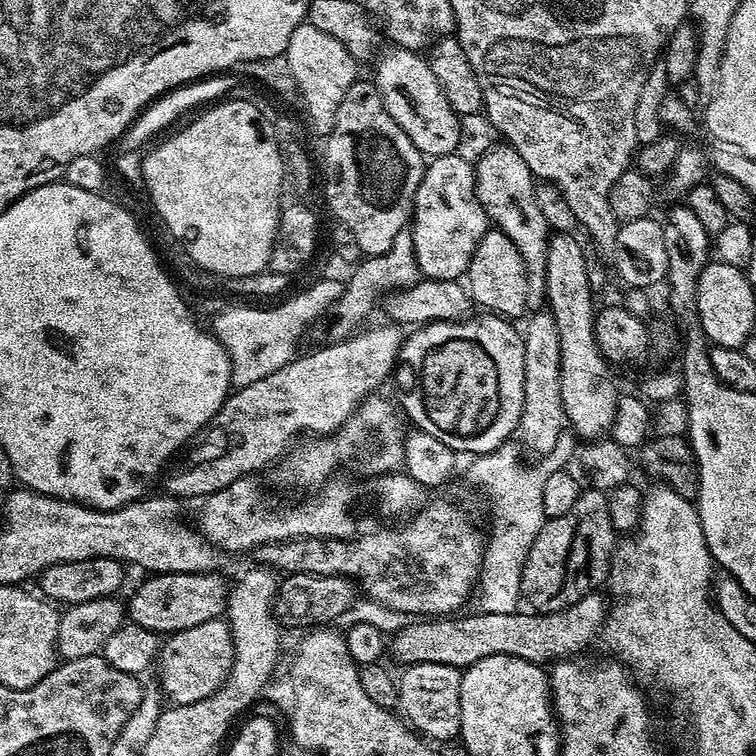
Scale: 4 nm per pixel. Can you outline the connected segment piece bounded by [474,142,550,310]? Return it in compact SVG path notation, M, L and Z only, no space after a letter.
M500 142L489 152L482 154L482 158L474 167L476 169L476 193L482 210L498 231L506 234L506 238L510 238L510 242L518 246L518 254L522 254L522 262L526 270L526 309L543 309L546 304L546 250L550 239L550 229L538 210L538 202L534 202L536 184L530 166L522 162L522 154L518 154L518 150L514 150L507 143Z

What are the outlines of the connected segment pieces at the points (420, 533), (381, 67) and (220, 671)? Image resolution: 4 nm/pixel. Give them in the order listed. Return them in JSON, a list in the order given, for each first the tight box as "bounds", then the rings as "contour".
[{"bounds":[251,504,485,618],"contour":[[[428,504],[413,520],[408,520],[405,524],[400,524],[397,528],[380,528],[377,532],[368,532],[365,536],[360,536],[357,540],[348,540],[349,538],[329,538],[326,536],[306,536],[301,540],[284,540],[282,542],[273,542],[273,544],[258,544],[252,549],[251,559],[256,560],[257,565],[275,570],[280,574],[291,574],[294,572],[309,572],[315,576],[346,576],[349,580],[358,585],[359,591],[363,593],[367,599],[374,603],[381,603],[382,606],[389,607],[390,610],[400,611],[407,614],[409,617],[431,616],[434,618],[441,617],[443,614],[452,614],[463,606],[469,592],[473,591],[477,579],[480,575],[480,564],[483,562],[485,537],[481,534],[474,525],[468,521],[468,516],[460,508],[455,508],[452,504]]]},{"bounds":[374,47,460,158],"contour":[[[389,47],[389,52],[376,64],[374,83],[380,92],[384,109],[402,126],[406,138],[425,158],[450,156],[456,151],[460,122],[456,111],[446,102],[434,70],[430,70],[427,59],[420,52],[411,52],[405,48]]]},{"bounds":[158,619,236,705],"contour":[[[227,619],[198,622],[198,626],[190,626],[190,630],[173,632],[161,643],[158,653],[158,688],[173,705],[210,698],[210,694],[214,694],[214,690],[218,690],[226,682],[235,653],[236,647],[232,644],[232,630]]]}]

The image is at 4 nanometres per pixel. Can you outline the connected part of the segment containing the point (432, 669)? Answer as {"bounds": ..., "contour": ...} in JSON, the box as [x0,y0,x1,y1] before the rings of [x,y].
{"bounds":[398,662,461,741],"contour":[[[422,662],[409,664],[398,676],[400,690],[399,711],[403,719],[419,735],[429,741],[453,740],[460,734],[460,678],[461,669],[451,668],[445,664]]]}

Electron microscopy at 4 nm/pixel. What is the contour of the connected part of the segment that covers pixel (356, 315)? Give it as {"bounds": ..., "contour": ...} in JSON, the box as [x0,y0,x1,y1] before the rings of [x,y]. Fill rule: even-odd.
{"bounds":[332,226,421,334],"contour":[[[406,226],[398,230],[394,237],[394,242],[390,242],[390,248],[378,254],[361,259],[358,264],[351,269],[352,277],[347,278],[344,285],[344,292],[337,298],[334,311],[336,311],[336,321],[332,328],[336,334],[348,334],[357,327],[359,320],[364,320],[372,312],[372,307],[377,307],[378,297],[389,290],[403,290],[416,284],[421,280],[420,267],[414,254],[414,238],[411,227]],[[376,295],[377,300],[376,300]],[[352,328],[352,329],[351,329]]]}

